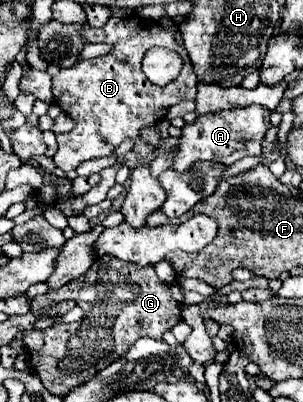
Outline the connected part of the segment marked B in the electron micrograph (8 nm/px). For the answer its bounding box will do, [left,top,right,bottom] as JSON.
[53,16,197,172]

